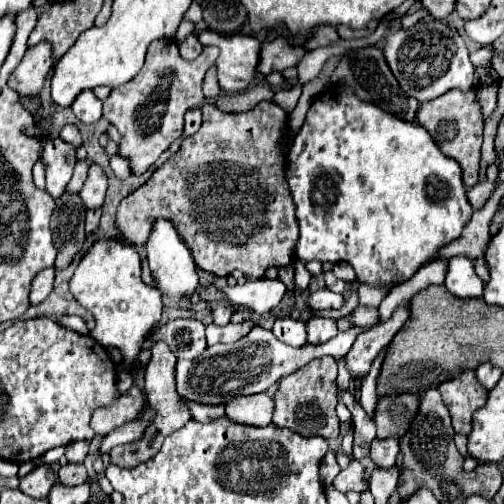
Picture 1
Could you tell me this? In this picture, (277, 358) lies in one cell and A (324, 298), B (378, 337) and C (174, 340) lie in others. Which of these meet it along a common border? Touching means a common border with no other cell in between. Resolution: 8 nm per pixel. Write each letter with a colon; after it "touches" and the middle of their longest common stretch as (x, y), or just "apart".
A: apart
B: touches (353, 343)
C: touches (194, 358)

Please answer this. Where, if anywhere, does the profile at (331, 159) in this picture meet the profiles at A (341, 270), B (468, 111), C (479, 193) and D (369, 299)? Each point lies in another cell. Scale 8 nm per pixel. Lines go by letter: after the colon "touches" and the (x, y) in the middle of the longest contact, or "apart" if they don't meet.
A: touches (350, 265)
B: touches (443, 152)
C: touches (468, 200)
D: touches (374, 286)

